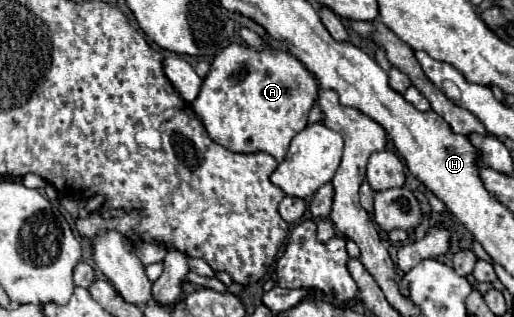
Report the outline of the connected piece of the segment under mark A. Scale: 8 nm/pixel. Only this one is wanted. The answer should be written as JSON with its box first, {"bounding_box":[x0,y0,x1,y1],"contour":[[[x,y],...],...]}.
{"bounding_box":[192,44,318,160],"contour":[[[246,44],[226,46],[204,76],[192,110],[208,136],[230,152],[266,152],[284,160],[290,140],[308,124],[308,112],[318,98],[316,76],[290,52],[278,48],[254,50]]]}

